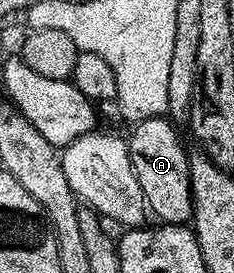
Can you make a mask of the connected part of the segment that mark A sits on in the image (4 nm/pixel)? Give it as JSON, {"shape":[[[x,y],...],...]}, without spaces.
{"shape":[[[166,116],[145,117],[142,121],[134,122],[131,137],[126,138],[129,159],[133,163],[133,171],[137,175],[137,183],[141,183],[143,199],[152,214],[159,216],[158,220],[164,225],[187,225],[192,220],[189,153],[183,150],[179,142],[179,133],[174,129]]]}

